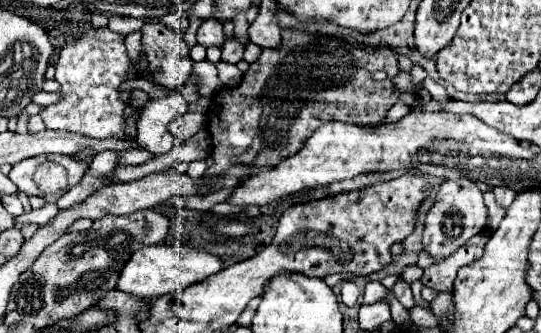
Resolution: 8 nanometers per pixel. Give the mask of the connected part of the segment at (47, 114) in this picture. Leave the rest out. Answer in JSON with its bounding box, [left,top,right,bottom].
[40,27,130,139]

